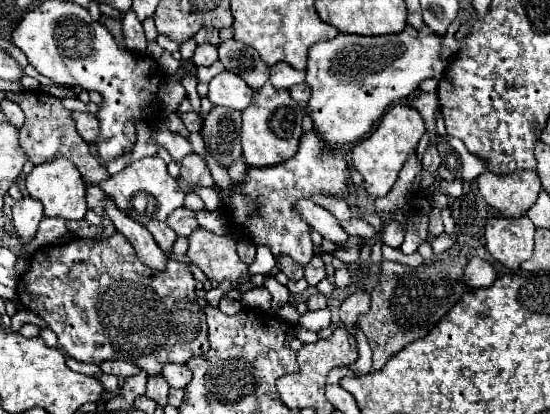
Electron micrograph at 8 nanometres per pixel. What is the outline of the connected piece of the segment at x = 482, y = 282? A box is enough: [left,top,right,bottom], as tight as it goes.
[462,257,496,289]

